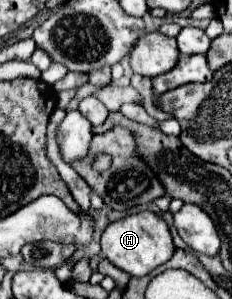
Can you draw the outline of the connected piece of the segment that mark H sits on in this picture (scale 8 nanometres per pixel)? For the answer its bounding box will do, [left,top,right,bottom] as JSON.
[101,212,175,278]

